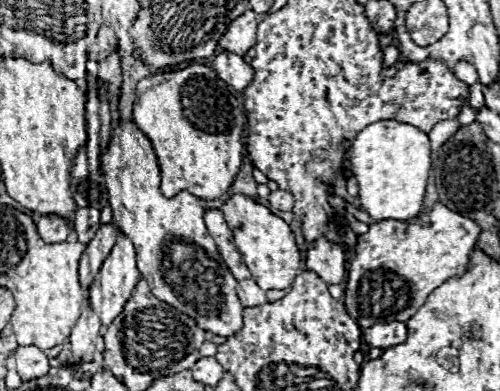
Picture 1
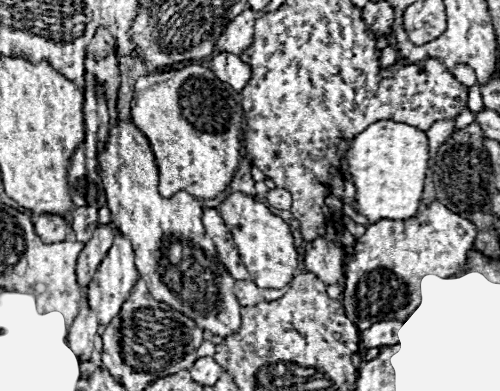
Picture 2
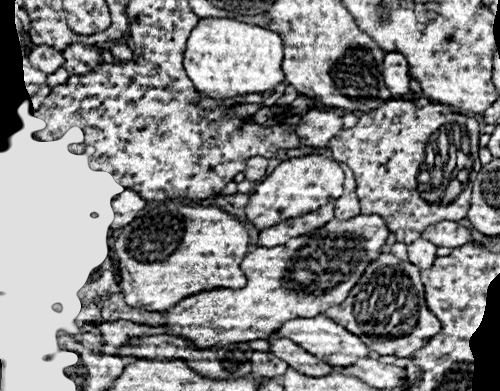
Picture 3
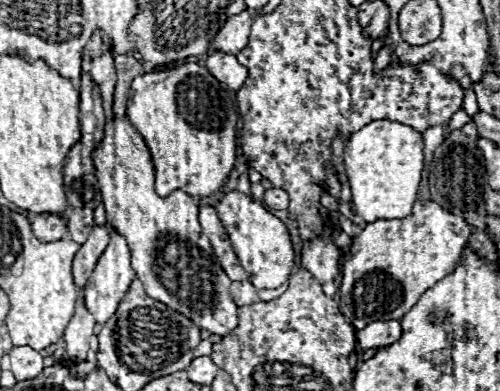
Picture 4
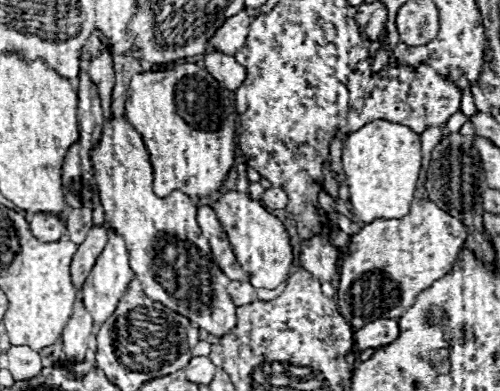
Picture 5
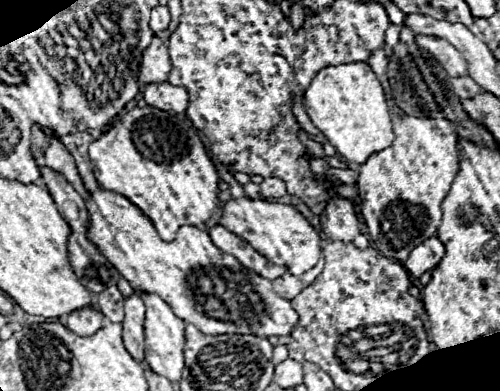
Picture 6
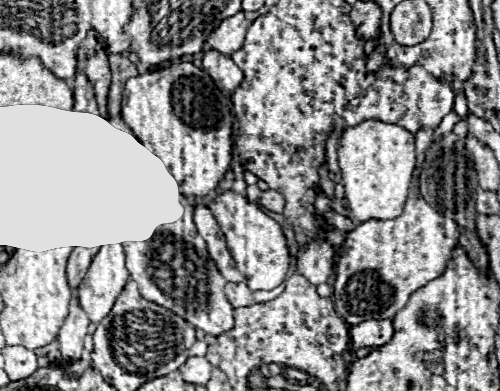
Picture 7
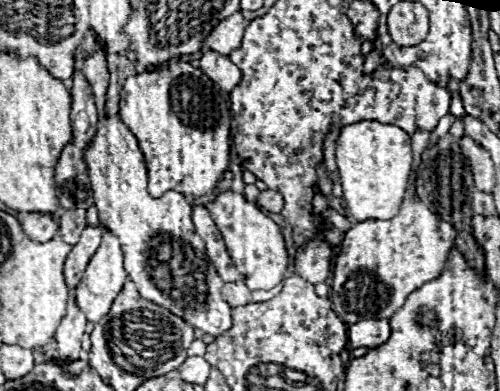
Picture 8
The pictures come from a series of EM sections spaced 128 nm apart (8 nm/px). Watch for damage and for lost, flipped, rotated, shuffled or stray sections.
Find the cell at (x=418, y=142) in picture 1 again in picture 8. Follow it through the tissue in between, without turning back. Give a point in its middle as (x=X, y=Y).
(x=374, y=159)

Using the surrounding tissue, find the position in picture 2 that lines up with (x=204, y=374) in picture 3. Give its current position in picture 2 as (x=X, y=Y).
(x=69, y=161)

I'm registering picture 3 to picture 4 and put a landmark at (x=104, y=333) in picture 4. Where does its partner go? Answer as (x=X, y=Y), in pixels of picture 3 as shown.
(x=378, y=350)

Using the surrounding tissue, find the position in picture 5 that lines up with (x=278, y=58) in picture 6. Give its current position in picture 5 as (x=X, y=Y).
(x=341, y=88)

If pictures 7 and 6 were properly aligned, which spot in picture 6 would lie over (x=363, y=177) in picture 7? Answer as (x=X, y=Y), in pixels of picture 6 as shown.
(x=340, y=125)

